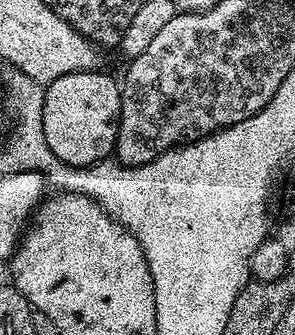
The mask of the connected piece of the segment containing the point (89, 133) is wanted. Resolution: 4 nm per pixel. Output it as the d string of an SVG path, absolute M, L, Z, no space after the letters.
M101 71L63 74L63 78L55 78L50 84L44 85L45 97L41 117L47 146L51 146L55 158L71 165L72 168L88 168L90 164L108 160L114 155L117 146L117 131L121 117L121 84Z

